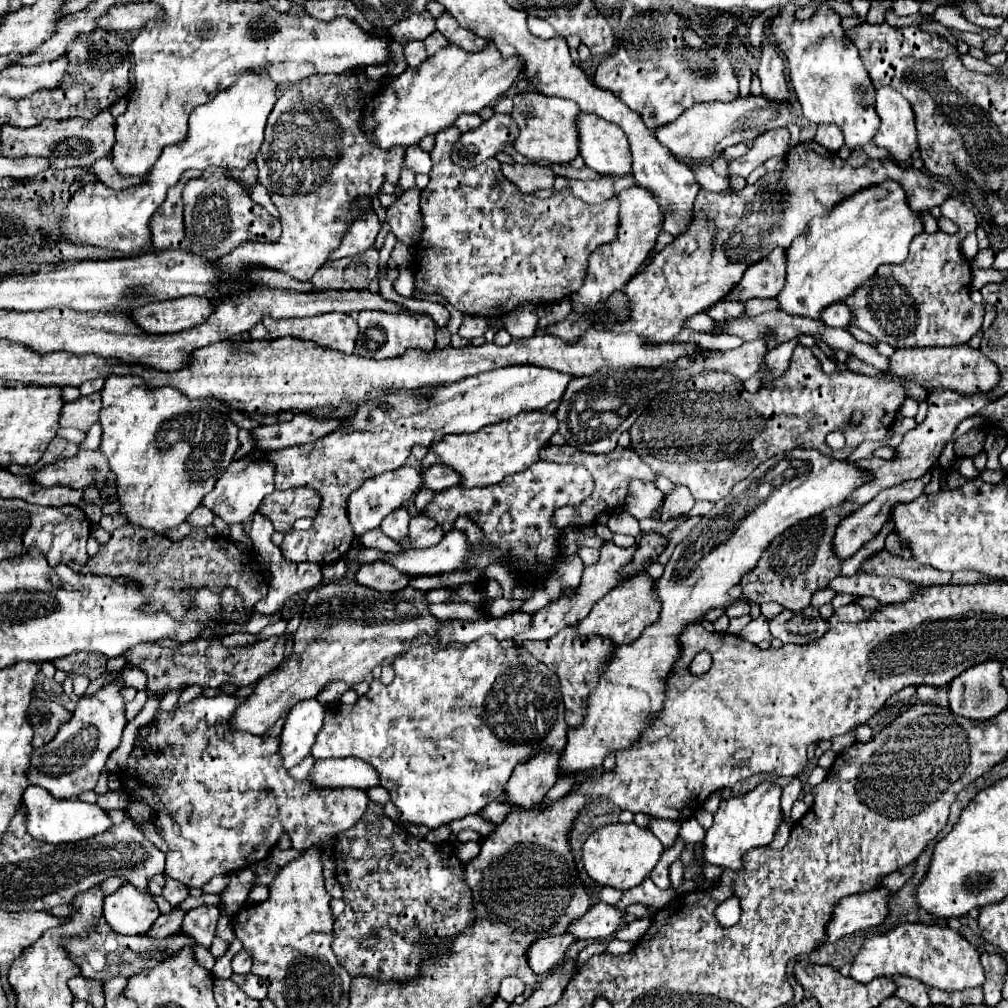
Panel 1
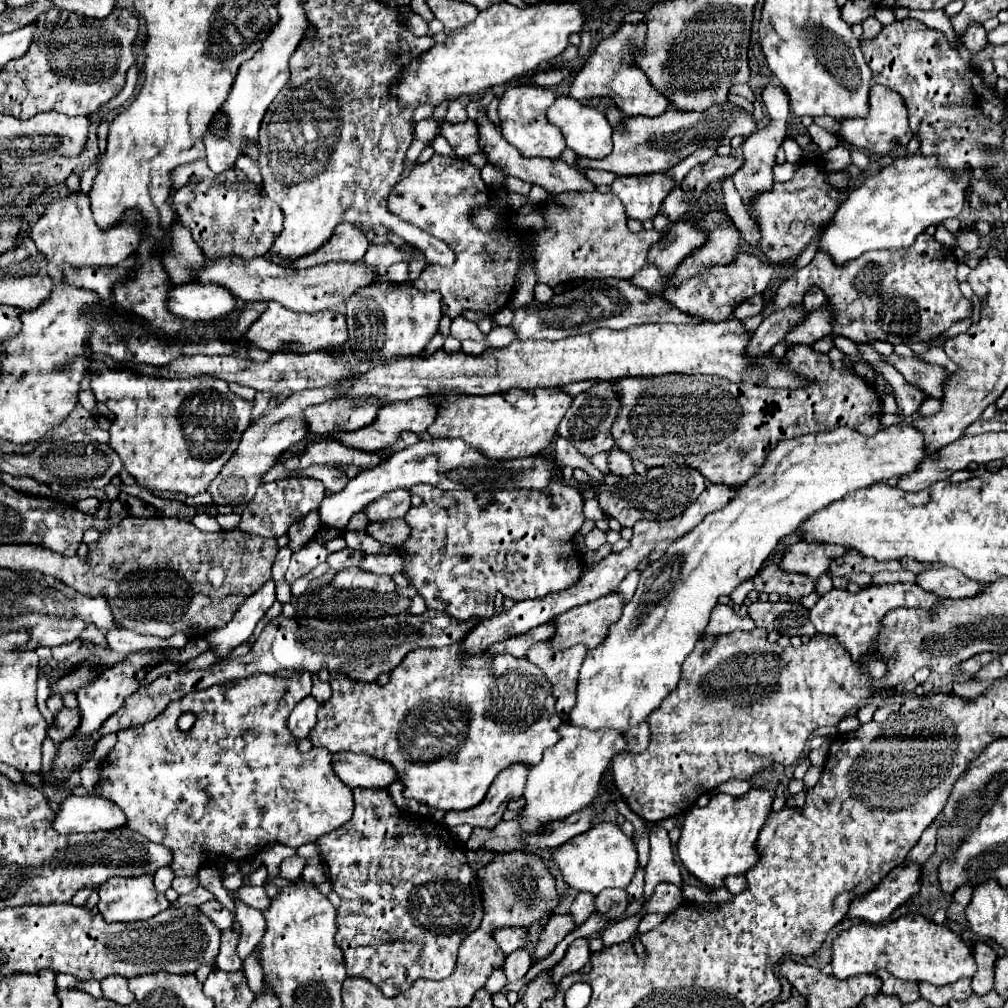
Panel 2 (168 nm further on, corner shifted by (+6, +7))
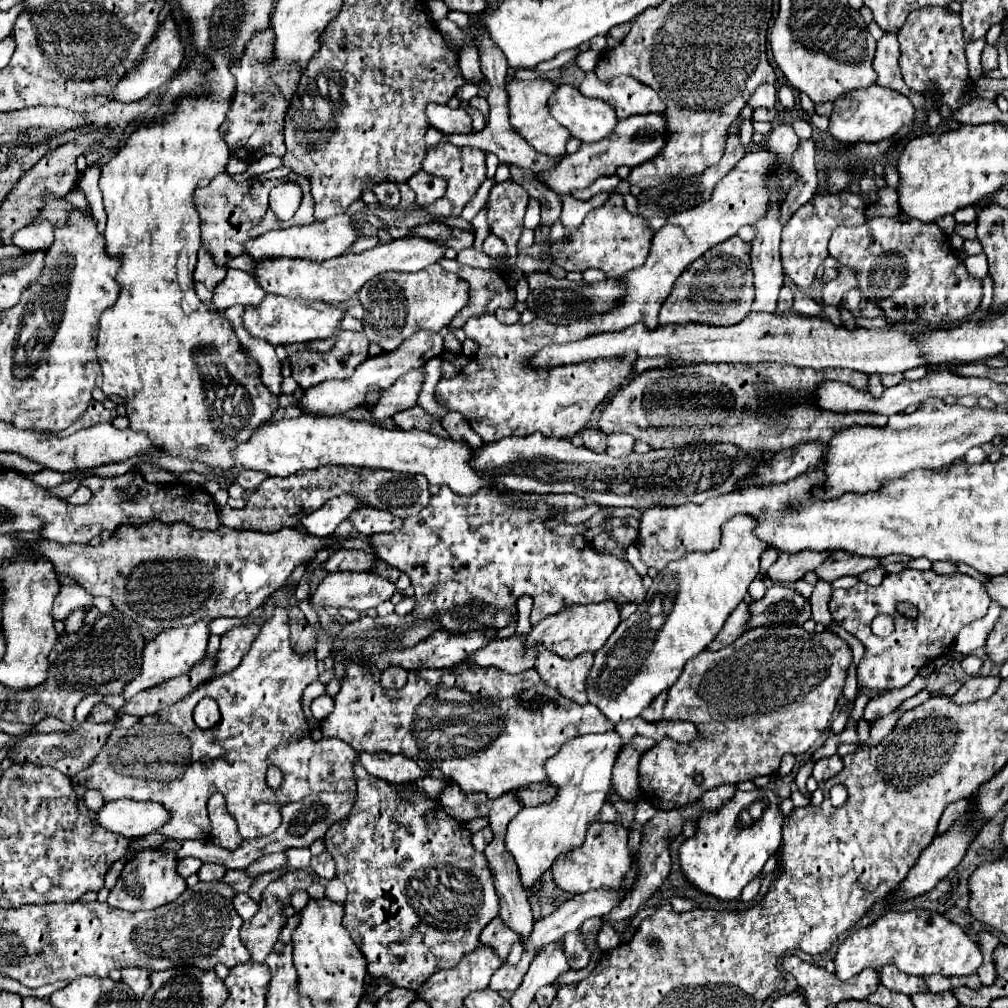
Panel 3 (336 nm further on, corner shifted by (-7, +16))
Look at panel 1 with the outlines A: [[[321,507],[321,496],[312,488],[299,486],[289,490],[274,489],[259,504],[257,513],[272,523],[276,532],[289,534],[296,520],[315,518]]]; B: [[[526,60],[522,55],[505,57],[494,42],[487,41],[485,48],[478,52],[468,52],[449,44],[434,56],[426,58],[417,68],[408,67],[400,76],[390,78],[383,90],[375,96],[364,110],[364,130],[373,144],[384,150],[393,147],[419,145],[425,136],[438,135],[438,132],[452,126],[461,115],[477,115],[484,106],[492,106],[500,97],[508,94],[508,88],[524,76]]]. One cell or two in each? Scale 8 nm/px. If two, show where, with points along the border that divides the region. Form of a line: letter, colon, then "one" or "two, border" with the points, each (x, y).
A: one
B: one

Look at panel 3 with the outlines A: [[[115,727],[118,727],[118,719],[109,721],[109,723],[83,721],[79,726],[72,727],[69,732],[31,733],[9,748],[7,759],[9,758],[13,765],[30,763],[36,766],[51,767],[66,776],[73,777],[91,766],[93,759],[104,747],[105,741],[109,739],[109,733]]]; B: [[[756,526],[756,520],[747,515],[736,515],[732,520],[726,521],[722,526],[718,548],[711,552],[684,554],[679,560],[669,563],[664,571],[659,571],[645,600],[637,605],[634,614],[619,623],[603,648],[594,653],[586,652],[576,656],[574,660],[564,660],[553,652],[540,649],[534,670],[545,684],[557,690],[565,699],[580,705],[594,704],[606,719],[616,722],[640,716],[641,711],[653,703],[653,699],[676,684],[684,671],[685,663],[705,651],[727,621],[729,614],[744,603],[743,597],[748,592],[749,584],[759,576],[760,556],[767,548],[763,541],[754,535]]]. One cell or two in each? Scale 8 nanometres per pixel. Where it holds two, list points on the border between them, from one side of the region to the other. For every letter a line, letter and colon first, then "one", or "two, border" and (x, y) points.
A: one
B: two, border (593, 653), (592, 663), (588, 669), (585, 683), (588, 702)

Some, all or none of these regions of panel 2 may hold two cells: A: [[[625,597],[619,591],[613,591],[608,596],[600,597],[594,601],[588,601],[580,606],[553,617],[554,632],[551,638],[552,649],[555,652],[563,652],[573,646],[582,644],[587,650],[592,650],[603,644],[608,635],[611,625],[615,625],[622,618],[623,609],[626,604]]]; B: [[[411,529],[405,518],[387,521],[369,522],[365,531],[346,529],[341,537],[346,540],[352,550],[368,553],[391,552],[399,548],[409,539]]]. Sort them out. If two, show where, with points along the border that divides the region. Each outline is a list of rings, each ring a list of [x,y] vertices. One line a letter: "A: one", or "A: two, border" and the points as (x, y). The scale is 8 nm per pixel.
A: one
B: two, border (364, 531), (382, 544), (389, 544), (394, 548)

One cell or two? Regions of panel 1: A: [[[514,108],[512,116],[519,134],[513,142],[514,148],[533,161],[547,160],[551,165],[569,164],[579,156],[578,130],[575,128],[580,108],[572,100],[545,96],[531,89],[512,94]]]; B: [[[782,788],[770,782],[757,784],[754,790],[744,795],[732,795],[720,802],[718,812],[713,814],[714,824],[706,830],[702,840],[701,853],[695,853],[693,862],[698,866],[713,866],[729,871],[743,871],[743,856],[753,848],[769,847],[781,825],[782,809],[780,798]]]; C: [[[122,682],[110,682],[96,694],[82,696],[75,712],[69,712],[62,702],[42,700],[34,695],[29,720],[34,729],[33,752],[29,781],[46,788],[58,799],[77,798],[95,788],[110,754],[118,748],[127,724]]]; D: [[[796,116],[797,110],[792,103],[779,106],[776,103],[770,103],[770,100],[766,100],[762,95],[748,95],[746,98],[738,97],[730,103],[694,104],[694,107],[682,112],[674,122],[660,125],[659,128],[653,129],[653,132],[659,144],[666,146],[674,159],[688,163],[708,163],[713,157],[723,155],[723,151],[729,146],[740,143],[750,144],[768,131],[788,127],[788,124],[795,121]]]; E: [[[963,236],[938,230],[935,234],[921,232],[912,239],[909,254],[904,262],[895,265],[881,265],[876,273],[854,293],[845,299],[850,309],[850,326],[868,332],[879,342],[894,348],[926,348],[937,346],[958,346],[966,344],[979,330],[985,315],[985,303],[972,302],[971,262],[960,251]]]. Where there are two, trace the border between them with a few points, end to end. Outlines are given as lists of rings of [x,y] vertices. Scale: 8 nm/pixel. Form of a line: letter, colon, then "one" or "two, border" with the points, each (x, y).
A: one
B: one
C: two, border (73, 714), (57, 730), (56, 735), (51, 740), (39, 747), (33, 748)
D: one
E: one

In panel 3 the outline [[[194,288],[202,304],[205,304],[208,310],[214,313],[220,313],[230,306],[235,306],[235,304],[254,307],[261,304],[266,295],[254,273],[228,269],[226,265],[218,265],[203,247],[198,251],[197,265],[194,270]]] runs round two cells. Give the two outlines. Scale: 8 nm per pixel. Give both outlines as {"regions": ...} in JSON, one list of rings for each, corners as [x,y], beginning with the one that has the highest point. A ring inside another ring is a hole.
{"regions":[[[[203,247],[200,248],[194,270],[194,288],[202,304],[205,304],[210,312],[221,312],[214,307],[212,298],[214,289],[217,289],[217,285],[224,280],[227,270],[226,265],[218,265],[209,252],[206,252]]],[[[228,269],[223,281],[214,289],[214,307],[224,311],[230,306],[255,306],[265,298],[265,290],[258,283],[254,273],[239,269]]]]}

